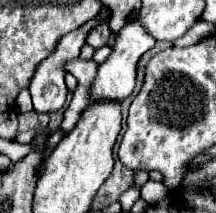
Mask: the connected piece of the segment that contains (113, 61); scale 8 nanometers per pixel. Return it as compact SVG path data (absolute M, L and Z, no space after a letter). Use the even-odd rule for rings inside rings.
M137 21L127 23L121 29L121 33L115 37L115 45L113 45L111 55L97 69L97 77L95 77L91 91L89 91L89 103L99 103L99 101L119 101L121 103L125 97L129 97L135 89L137 63L143 57L143 53L147 53L153 45L155 45L155 39L151 35L147 35L147 31Z

